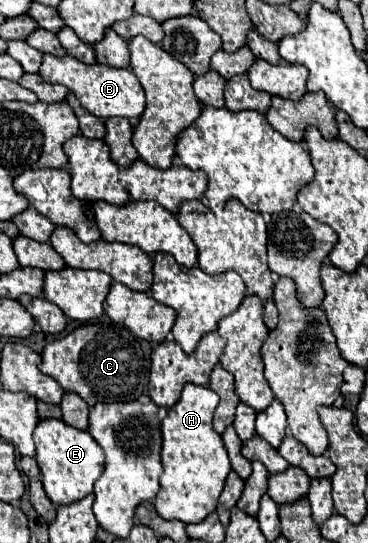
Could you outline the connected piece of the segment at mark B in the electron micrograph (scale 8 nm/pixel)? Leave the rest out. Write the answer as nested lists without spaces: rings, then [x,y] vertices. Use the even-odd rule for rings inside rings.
[[[43,56],[41,64],[41,78],[45,78],[49,84],[63,84],[67,86],[83,104],[83,108],[99,118],[113,118],[113,116],[123,116],[129,120],[139,120],[145,110],[145,92],[137,76],[129,68],[107,68],[101,64],[83,64],[73,56]]]

